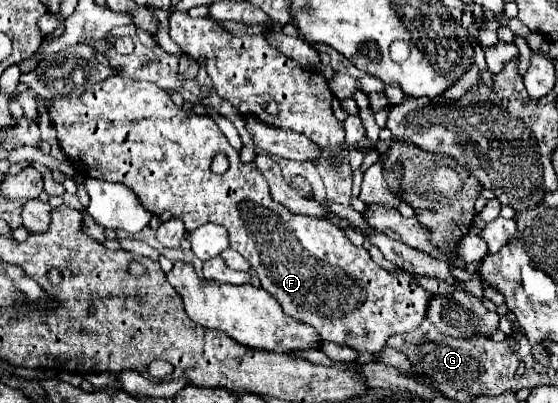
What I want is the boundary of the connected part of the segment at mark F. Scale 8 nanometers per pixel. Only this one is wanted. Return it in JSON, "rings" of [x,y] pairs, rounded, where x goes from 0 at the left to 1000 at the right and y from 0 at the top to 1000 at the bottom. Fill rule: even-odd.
{"rings":[[[199,186],[170,206],[142,246],[95,246],[88,285],[109,365],[142,434],[228,459],[249,484],[260,519],[278,533],[303,524],[310,538],[321,538],[339,573],[360,563],[360,548],[400,558],[410,573],[414,618],[428,623],[450,653],[468,712],[504,752],[507,777],[557,806],[582,846],[622,856],[636,871],[679,876],[701,831],[740,821],[758,801],[776,727],[758,717],[737,677],[719,663],[708,672],[679,663],[654,613],[636,613],[593,548],[529,533],[504,504],[493,504],[457,404],[428,404],[428,380],[410,360],[382,290],[346,275],[328,280],[328,270],[306,251],[306,236],[278,206]],[[392,375],[410,390],[410,419],[400,434],[378,424],[378,400]]]}

